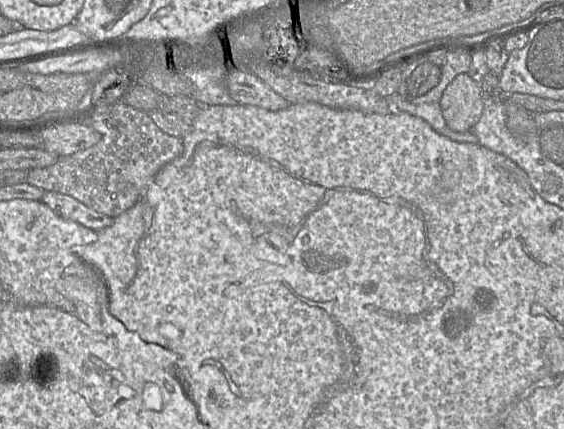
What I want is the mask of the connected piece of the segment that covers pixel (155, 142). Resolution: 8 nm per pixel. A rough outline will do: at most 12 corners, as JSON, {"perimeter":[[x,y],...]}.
{"perimeter":[[96,106],[96,145],[26,183],[116,218],[183,153],[148,113]]}

